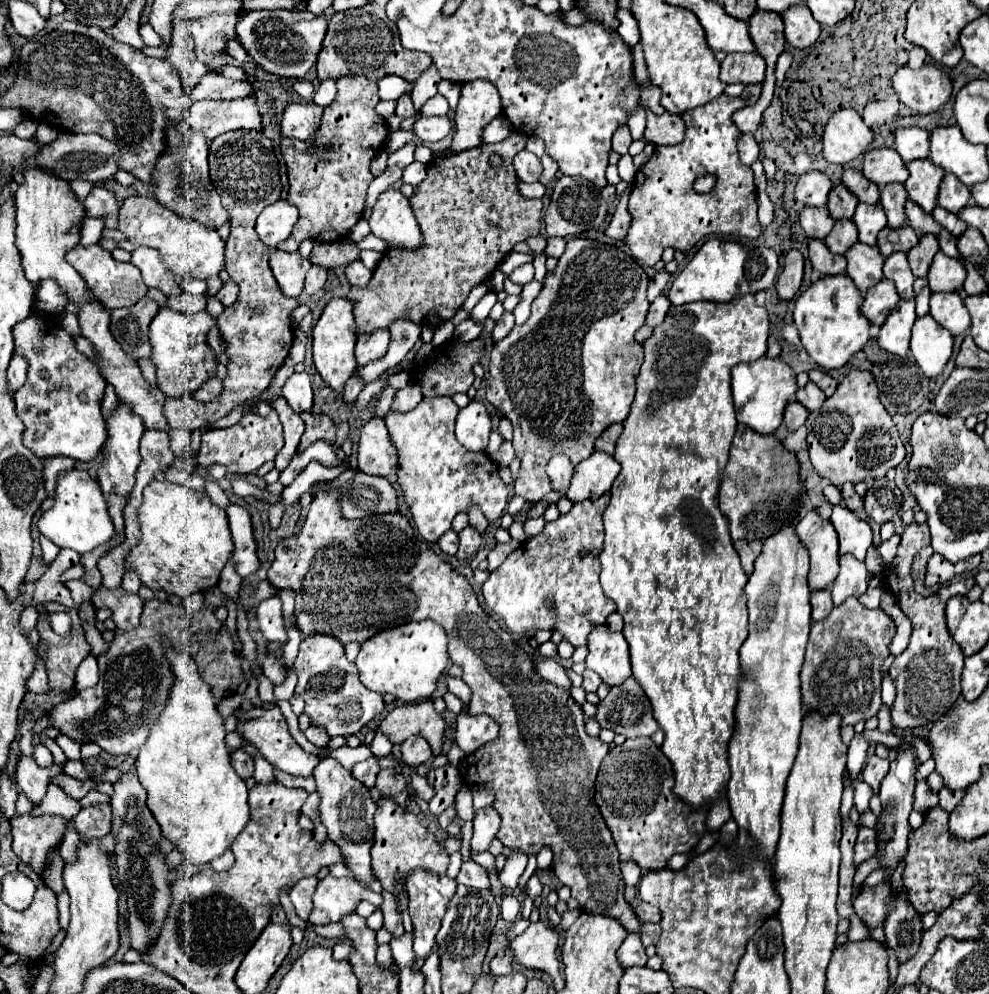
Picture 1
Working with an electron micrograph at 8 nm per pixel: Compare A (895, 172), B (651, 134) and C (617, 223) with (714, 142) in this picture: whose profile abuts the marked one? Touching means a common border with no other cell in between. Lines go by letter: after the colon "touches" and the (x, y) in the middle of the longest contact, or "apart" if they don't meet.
A: apart
B: touches (683, 136)
C: touches (629, 226)

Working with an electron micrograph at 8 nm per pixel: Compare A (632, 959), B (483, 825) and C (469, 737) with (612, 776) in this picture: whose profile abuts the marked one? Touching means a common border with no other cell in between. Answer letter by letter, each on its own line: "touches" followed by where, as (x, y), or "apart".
A: apart
B: apart
C: apart

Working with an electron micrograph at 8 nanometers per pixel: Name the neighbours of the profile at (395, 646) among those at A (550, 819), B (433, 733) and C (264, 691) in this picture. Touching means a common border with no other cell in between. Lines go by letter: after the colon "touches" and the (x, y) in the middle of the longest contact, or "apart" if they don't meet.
A: touches (418, 620)
B: touches (418, 701)
C: apart

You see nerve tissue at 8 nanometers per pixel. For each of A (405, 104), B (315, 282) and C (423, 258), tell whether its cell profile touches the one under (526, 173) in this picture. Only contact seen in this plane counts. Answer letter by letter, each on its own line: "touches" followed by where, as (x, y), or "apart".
A: apart
B: apart
C: touches (513, 164)

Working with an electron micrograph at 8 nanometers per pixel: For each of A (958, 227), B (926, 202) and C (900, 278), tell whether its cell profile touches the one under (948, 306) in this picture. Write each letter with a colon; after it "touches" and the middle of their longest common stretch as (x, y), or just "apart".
A: apart
B: apart
C: apart

